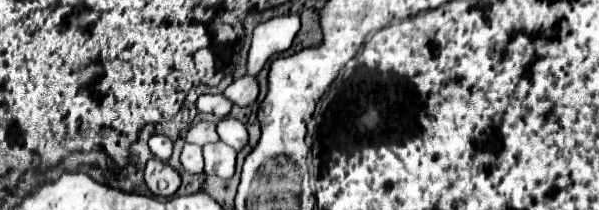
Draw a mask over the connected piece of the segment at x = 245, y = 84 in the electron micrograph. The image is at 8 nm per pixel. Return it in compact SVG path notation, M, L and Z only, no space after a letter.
M245 75L245 77L233 81L233 83L223 91L223 95L225 95L227 99L231 99L231 103L237 105L237 107L249 107L249 105L257 99L257 95L259 95L259 85L257 85L255 77Z

